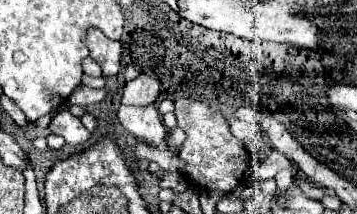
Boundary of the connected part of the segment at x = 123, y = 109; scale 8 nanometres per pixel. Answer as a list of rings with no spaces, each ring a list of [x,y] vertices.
[[[121,105],[117,111],[117,119],[125,127],[127,133],[141,137],[141,139],[149,141],[151,145],[163,149],[167,129],[165,129],[165,125],[161,121],[161,113],[157,111],[155,105],[147,105],[145,109]]]

